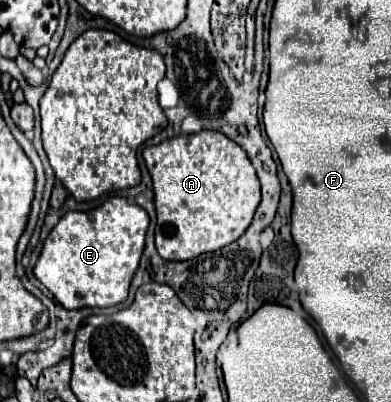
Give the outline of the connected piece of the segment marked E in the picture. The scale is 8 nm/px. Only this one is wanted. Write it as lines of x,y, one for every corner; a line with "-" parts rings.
120,196
108,198
92,212
68,212
50,232
50,242
46,238
34,274
68,310
116,306
128,298
148,224
146,210

